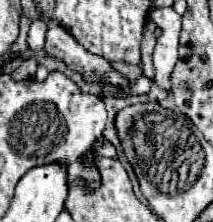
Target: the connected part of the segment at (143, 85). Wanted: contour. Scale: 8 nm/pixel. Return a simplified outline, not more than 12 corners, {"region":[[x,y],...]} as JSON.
{"region":[[48,28],[44,50],[86,82],[114,86],[122,98],[150,92],[110,60],[90,54],[64,28]]}

